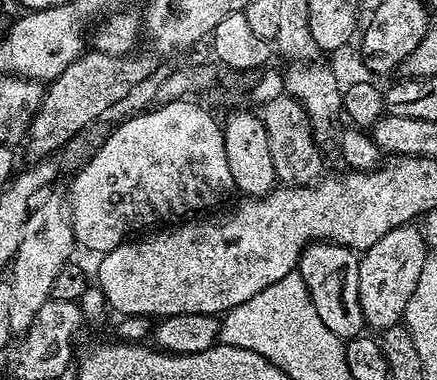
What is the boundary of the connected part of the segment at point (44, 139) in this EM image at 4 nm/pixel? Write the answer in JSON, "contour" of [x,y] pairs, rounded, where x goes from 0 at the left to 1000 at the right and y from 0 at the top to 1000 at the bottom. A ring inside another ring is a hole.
{"contour":[[[222,132],[190,134],[172,153],[137,197],[112,213],[96,255],[96,276],[69,326],[64,366],[55,389],[78,408],[78,416],[105,416],[124,397],[144,392],[151,379],[181,355],[204,326],[215,326],[259,274],[270,274],[297,232],[325,221],[334,200],[352,189],[352,168],[325,147],[286,142],[259,147]]]}

